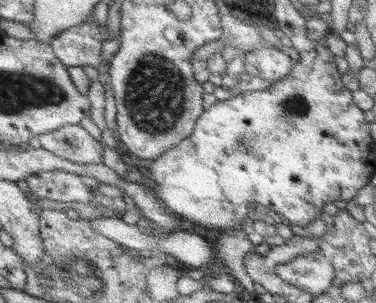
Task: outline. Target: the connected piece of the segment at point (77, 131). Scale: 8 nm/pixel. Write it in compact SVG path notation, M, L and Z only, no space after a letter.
M81 124L65 126L38 138L43 148L68 161L85 166L103 164L106 145Z

